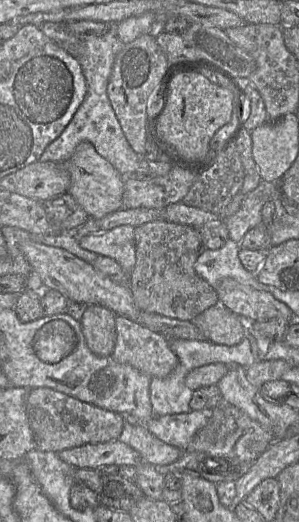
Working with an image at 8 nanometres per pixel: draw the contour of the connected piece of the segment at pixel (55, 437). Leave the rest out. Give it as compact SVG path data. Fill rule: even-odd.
M47 387L28 391L26 413L35 442L34 449L55 453L85 444L118 440L125 422L125 417L119 413L82 402Z

